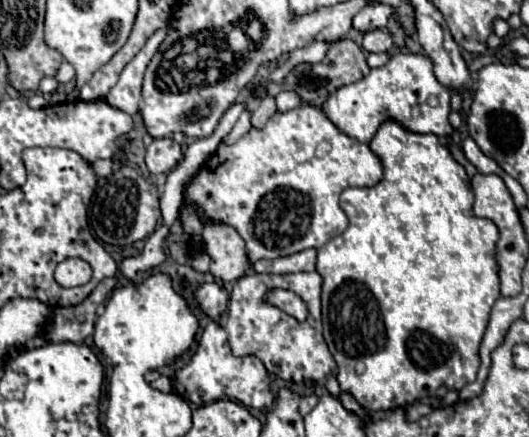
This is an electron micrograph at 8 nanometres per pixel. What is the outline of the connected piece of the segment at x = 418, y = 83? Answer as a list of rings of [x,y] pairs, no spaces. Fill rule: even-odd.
[[[397,53],[383,67],[371,69],[367,77],[357,83],[343,85],[323,103],[329,119],[349,137],[361,143],[369,143],[377,129],[393,119],[413,133],[433,133],[449,135],[453,127],[449,125],[449,97],[451,91],[441,85],[433,73],[433,61],[423,53]]]

